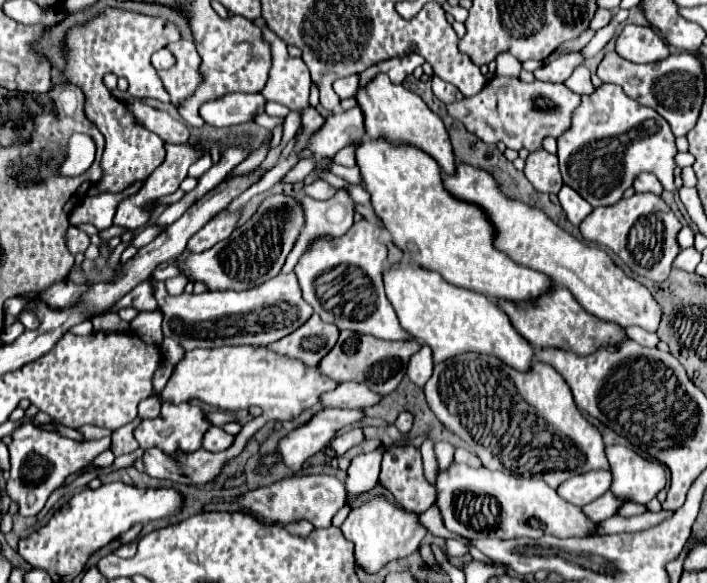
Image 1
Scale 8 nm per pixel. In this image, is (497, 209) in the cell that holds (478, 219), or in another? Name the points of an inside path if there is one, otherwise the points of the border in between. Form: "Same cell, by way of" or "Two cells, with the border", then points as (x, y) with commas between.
Two cells, with the border (460, 199), (477, 204), (486, 210), (490, 220), (494, 223), (494, 228), (497, 230), (495, 242)

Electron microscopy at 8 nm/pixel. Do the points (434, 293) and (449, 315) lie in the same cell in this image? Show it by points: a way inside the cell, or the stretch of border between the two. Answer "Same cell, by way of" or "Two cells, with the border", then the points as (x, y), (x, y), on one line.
Same cell, by way of (445, 304)

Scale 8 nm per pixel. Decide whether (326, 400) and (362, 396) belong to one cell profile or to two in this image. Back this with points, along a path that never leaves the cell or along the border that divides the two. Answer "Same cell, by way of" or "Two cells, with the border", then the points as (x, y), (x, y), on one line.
Same cell, by way of (344, 395)

